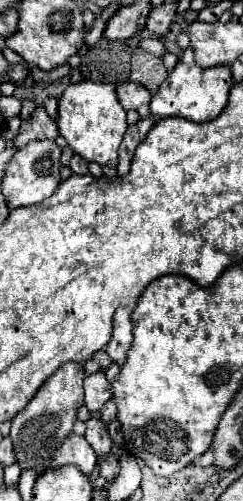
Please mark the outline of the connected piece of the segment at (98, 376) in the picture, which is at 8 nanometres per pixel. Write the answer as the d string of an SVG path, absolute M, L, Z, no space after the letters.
M102 372L90 374L84 378L84 406L88 408L88 412L98 412L102 408L104 402L108 402L112 398L112 390L110 390L110 382L106 380L106 376Z

